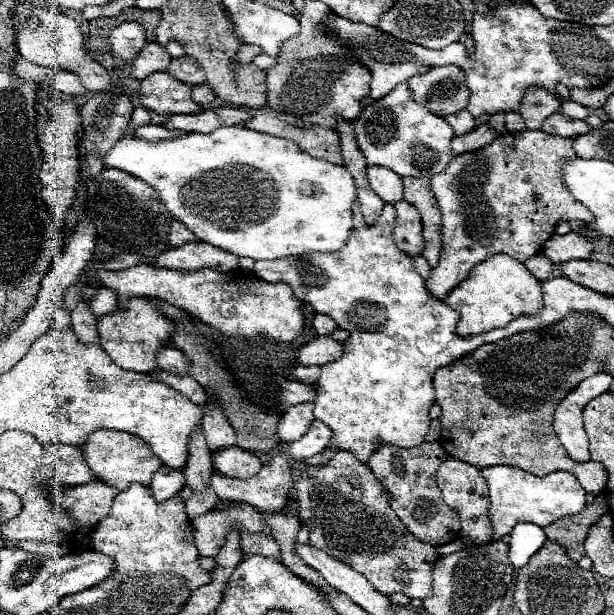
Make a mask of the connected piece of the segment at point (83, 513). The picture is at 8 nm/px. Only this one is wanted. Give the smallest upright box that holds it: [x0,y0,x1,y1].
[49,480,119,528]

